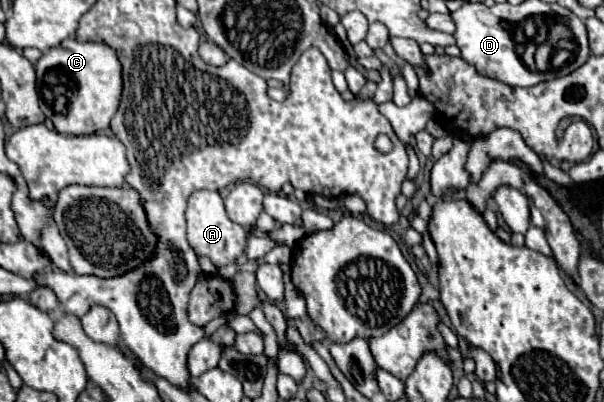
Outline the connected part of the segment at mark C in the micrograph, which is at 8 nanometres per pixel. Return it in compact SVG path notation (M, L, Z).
M70 37L60 49L46 51L36 63L36 91L40 109L52 119L56 131L68 135L100 133L108 129L120 105L122 63L110 45Z

